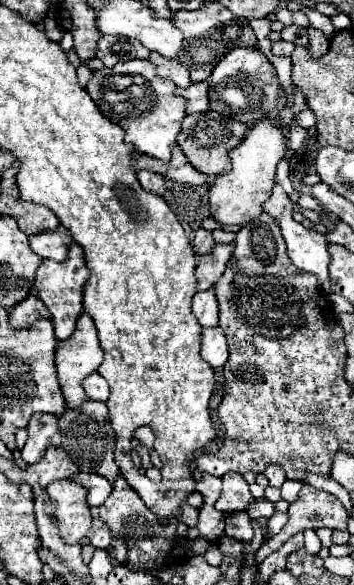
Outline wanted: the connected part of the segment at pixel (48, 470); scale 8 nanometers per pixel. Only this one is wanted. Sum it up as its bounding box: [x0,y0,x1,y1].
[28,449,78,487]

